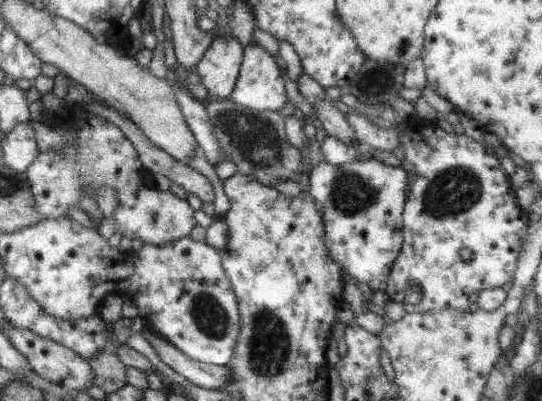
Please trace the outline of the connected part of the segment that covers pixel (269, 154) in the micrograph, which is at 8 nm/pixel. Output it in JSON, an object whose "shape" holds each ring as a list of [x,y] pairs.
{"shape":[[[217,99],[207,108],[214,136],[219,142],[224,160],[237,165],[237,174],[258,179],[263,185],[275,187],[279,179],[299,183],[301,191],[309,189],[311,166],[304,165],[301,148],[293,147],[286,136],[284,120],[277,111],[257,110],[243,107],[230,99]]]}

